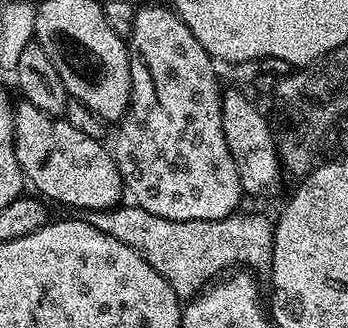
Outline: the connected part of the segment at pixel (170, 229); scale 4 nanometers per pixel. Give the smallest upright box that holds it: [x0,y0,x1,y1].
[86,204,274,300]

